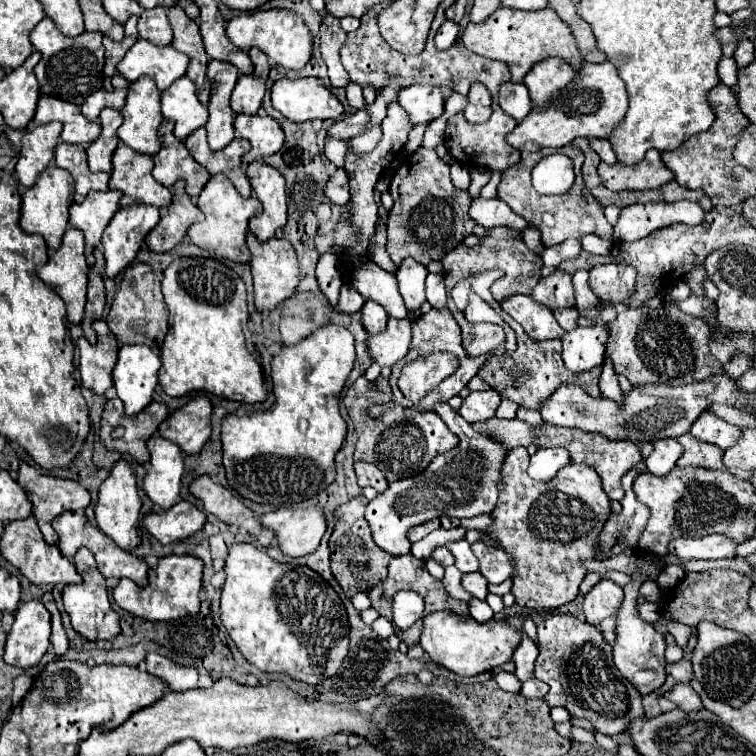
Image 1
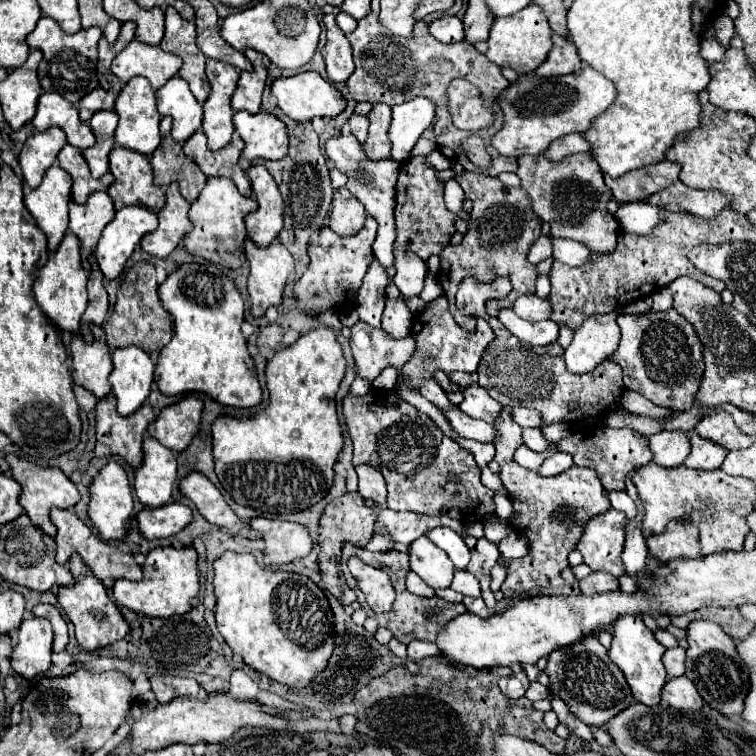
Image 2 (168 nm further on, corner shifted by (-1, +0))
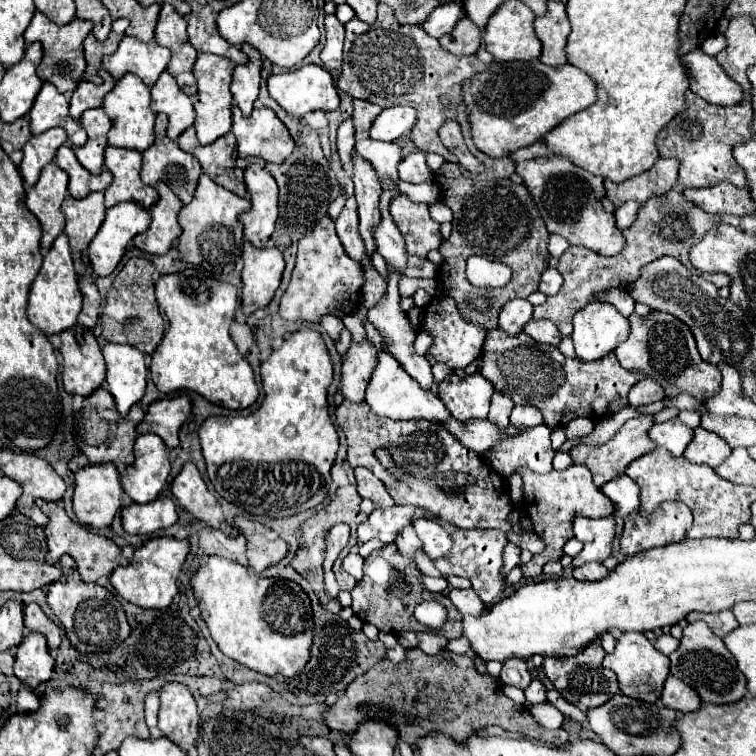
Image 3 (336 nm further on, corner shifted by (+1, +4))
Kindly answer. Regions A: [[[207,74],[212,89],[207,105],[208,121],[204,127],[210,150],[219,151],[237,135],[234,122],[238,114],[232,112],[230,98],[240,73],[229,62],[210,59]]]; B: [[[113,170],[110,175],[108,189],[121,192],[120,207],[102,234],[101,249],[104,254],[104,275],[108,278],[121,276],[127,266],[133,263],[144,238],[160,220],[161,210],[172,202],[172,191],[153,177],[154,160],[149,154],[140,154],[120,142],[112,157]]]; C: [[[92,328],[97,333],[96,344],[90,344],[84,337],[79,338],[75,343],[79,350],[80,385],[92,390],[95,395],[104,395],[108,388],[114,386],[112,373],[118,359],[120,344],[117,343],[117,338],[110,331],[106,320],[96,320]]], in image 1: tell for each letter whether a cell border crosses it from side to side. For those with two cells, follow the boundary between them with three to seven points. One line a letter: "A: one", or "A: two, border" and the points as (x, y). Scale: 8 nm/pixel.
A: one
B: two, border (120, 207), (132, 203), (149, 203), (161, 209)
C: one

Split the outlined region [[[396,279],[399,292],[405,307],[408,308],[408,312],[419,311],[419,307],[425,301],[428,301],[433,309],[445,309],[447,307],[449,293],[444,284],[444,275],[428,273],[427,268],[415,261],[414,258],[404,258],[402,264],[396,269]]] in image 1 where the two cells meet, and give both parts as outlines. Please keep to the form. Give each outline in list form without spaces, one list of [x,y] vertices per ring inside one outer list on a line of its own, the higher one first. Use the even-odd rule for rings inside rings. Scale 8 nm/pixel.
[[[404,258],[396,269],[398,289],[408,312],[419,311],[423,302],[427,301],[426,279],[428,270],[414,258]]]
[[[428,273],[426,279],[427,301],[433,309],[445,309],[449,293],[444,284],[444,275]]]

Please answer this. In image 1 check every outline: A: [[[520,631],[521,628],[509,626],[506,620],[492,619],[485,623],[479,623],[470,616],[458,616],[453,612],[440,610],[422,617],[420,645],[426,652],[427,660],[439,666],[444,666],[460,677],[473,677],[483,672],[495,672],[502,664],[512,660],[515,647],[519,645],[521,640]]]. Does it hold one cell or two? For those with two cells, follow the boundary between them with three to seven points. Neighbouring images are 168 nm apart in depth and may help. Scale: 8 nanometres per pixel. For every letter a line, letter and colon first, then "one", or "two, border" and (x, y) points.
A: one

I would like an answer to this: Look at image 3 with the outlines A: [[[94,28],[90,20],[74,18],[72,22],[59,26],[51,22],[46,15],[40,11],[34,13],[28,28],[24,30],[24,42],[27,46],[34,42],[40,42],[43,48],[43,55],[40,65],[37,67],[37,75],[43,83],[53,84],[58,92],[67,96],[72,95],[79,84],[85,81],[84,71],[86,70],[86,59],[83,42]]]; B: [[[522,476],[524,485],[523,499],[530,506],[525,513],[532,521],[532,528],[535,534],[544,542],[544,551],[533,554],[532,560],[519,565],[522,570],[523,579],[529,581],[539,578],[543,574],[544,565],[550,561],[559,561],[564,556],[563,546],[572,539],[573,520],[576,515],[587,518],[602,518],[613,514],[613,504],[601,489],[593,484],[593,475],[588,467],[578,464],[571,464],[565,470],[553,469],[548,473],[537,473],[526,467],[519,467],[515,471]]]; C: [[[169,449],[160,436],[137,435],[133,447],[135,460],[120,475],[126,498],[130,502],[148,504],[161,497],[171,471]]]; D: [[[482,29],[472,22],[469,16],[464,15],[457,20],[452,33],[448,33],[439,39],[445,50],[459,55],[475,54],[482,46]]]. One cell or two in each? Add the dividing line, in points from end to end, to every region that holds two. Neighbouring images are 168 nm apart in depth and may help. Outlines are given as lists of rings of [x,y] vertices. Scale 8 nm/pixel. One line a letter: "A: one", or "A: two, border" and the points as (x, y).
A: one
B: one
C: one
D: one

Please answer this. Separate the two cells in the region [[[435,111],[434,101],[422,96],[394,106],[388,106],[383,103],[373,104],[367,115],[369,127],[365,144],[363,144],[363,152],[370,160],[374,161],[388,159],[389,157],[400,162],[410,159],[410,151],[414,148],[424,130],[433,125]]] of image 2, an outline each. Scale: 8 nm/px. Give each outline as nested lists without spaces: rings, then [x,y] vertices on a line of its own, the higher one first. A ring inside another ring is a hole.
[[[418,96],[404,104],[391,106],[391,124],[388,141],[391,142],[391,157],[396,161],[410,159],[410,151],[424,130],[435,121],[434,101]]]
[[[383,103],[373,104],[367,118],[369,127],[365,144],[363,144],[363,152],[370,160],[388,159],[391,157],[391,142],[388,141],[391,106]]]

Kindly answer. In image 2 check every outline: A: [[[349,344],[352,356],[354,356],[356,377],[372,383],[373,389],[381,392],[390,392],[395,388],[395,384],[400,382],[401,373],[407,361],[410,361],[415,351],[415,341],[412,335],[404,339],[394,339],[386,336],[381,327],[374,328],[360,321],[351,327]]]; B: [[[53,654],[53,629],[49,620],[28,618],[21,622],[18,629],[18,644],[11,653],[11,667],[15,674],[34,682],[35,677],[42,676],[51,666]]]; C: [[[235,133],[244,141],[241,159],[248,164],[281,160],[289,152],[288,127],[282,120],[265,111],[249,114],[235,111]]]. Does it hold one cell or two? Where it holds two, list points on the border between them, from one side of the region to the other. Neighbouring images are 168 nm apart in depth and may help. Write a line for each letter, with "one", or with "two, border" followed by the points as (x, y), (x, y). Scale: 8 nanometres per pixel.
A: two, border (400, 373), (394, 367), (387, 366), (372, 382)
B: one
C: one

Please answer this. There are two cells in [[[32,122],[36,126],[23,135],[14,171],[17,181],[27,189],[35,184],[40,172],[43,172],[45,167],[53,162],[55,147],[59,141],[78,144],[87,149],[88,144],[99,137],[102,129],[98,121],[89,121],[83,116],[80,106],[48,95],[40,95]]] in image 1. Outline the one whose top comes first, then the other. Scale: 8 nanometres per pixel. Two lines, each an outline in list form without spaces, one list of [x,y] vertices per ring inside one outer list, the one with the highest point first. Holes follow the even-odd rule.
[[[40,95],[32,122],[43,125],[53,121],[62,125],[60,141],[78,144],[85,149],[99,137],[102,129],[98,121],[89,121],[83,116],[80,106],[53,96]]]
[[[53,121],[36,125],[23,135],[14,172],[17,181],[27,189],[35,184],[40,172],[53,162],[61,132],[61,123]]]

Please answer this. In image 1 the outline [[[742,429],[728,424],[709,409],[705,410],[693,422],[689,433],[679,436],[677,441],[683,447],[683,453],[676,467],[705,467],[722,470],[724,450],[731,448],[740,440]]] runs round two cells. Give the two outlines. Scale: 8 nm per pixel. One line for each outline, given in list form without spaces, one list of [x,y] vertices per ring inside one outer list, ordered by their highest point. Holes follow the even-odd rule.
[[[707,409],[693,422],[688,434],[692,434],[697,440],[709,442],[722,450],[727,450],[740,440],[741,431],[742,429],[728,424],[723,417]]]
[[[685,433],[677,441],[683,447],[683,453],[677,460],[676,467],[687,468],[689,466],[705,467],[711,470],[722,470],[724,450],[709,442],[697,440],[692,434]]]

